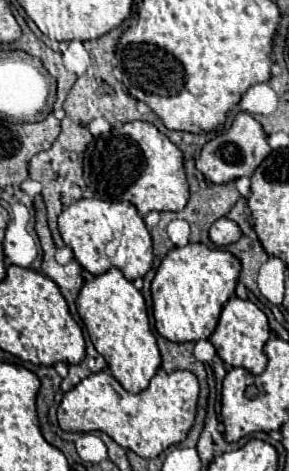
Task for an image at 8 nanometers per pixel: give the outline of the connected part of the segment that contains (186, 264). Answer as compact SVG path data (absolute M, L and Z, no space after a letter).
M188 243L184 247L170 249L156 271L156 277L154 277L152 289L150 289L152 291L152 315L154 315L156 331L174 343L208 339L212 335L216 323L218 323L218 315L222 311L222 305L234 295L238 275L240 275L240 261L224 249L210 249L202 243Z

